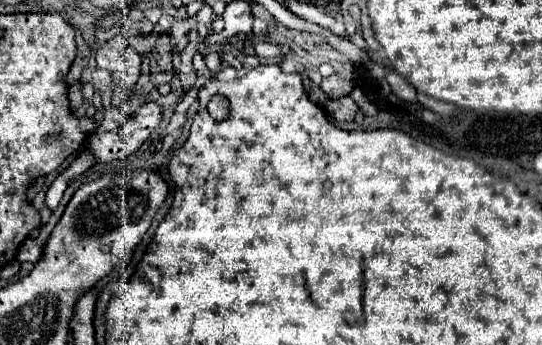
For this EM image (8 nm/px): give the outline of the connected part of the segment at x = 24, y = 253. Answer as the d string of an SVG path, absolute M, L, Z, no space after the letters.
M26 239L22 243L22 247L18 249L18 261L24 263L24 261L36 261L38 257L42 255L42 245L36 241L36 239Z

